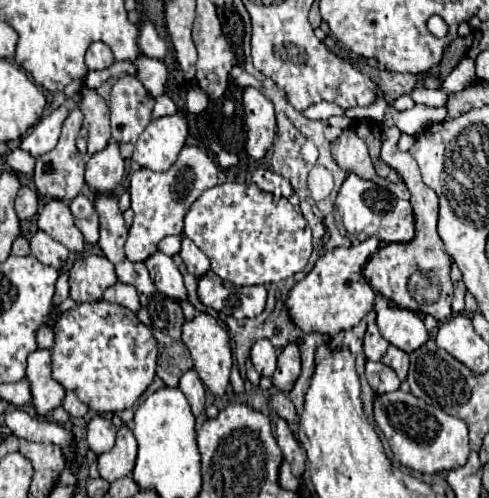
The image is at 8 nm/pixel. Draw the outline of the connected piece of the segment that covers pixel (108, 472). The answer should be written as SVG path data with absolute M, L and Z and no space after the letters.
M122 426L116 436L116 446L98 456L98 472L106 482L114 482L132 472L136 462L136 438L132 430Z

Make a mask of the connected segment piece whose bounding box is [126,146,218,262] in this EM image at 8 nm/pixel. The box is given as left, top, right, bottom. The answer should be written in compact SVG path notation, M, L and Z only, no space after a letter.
M184 146L176 162L164 172L150 172L140 168L130 180L130 198L134 210L134 222L126 240L126 258L132 262L146 262L156 250L162 238L182 234L182 222L192 202L200 194L218 184L218 166L214 160L196 146Z

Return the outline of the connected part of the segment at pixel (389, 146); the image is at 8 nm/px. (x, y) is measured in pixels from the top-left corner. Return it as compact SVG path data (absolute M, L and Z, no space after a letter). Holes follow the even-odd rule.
M384 128L382 130L382 160L398 172L398 176L404 180L404 184L410 190L410 202L414 208L416 218L416 236L406 244L386 244L380 248L370 262L364 266L362 274L368 278L370 284L374 284L374 290L384 294L384 298L396 302L400 308L432 314L436 320L448 320L452 316L450 302L452 302L452 281L450 279L450 264L452 260L444 252L444 244L436 232L438 224L438 196L432 188L428 188L422 178L420 170L416 166L416 160L410 156L410 152L398 150L398 128ZM422 274L420 278L416 278ZM414 282L422 282L420 288Z

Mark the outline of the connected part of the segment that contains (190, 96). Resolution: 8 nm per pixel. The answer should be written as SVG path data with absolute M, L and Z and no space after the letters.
M192 86L188 90L186 97L186 110L191 114L200 114L206 110L209 104L209 98L198 88L198 86Z

